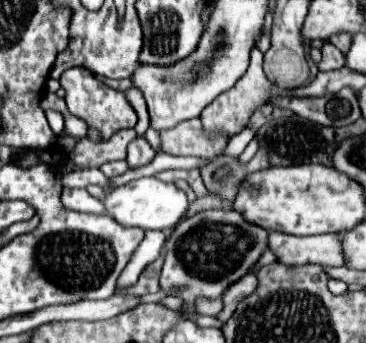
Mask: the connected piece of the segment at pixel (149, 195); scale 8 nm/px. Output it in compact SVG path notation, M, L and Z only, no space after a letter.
M142 177L122 187L116 187L112 193L106 193L104 205L106 205L108 215L112 215L120 225L168 231L186 215L190 201L186 193L178 189L174 183L164 183L156 177Z

